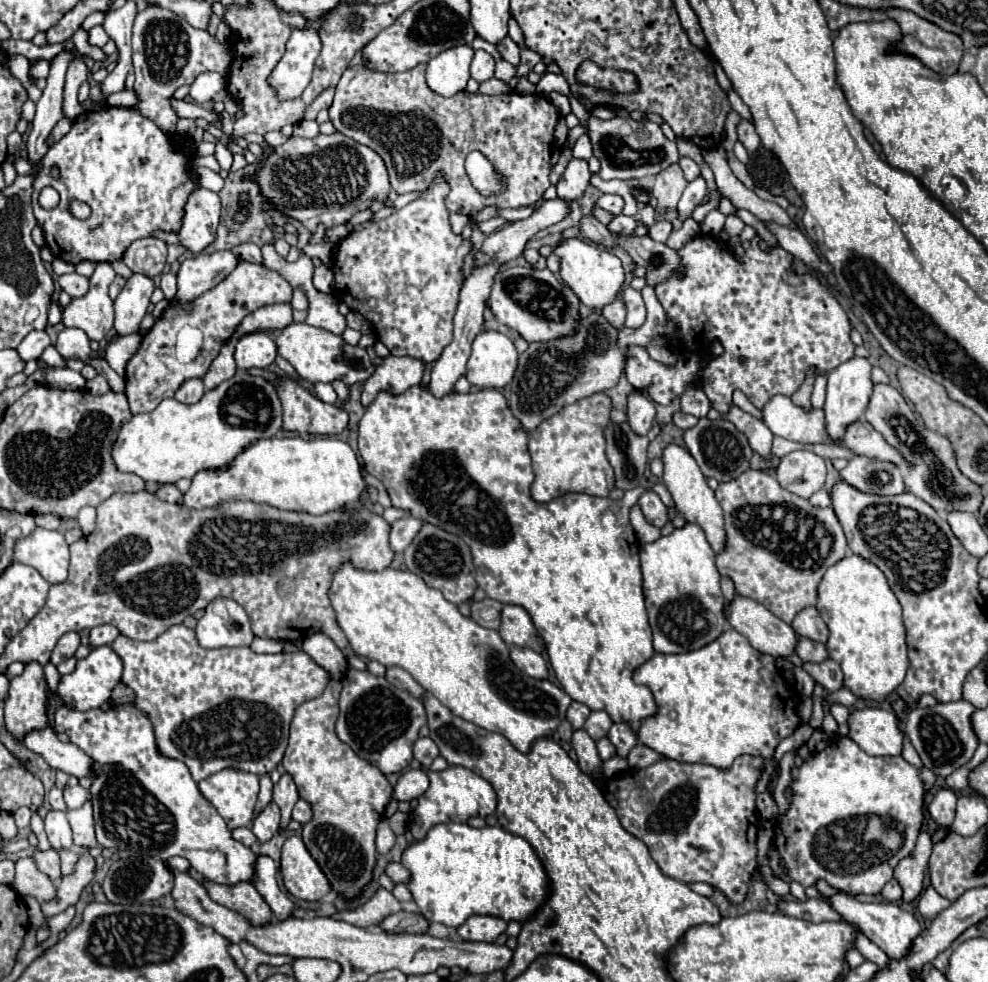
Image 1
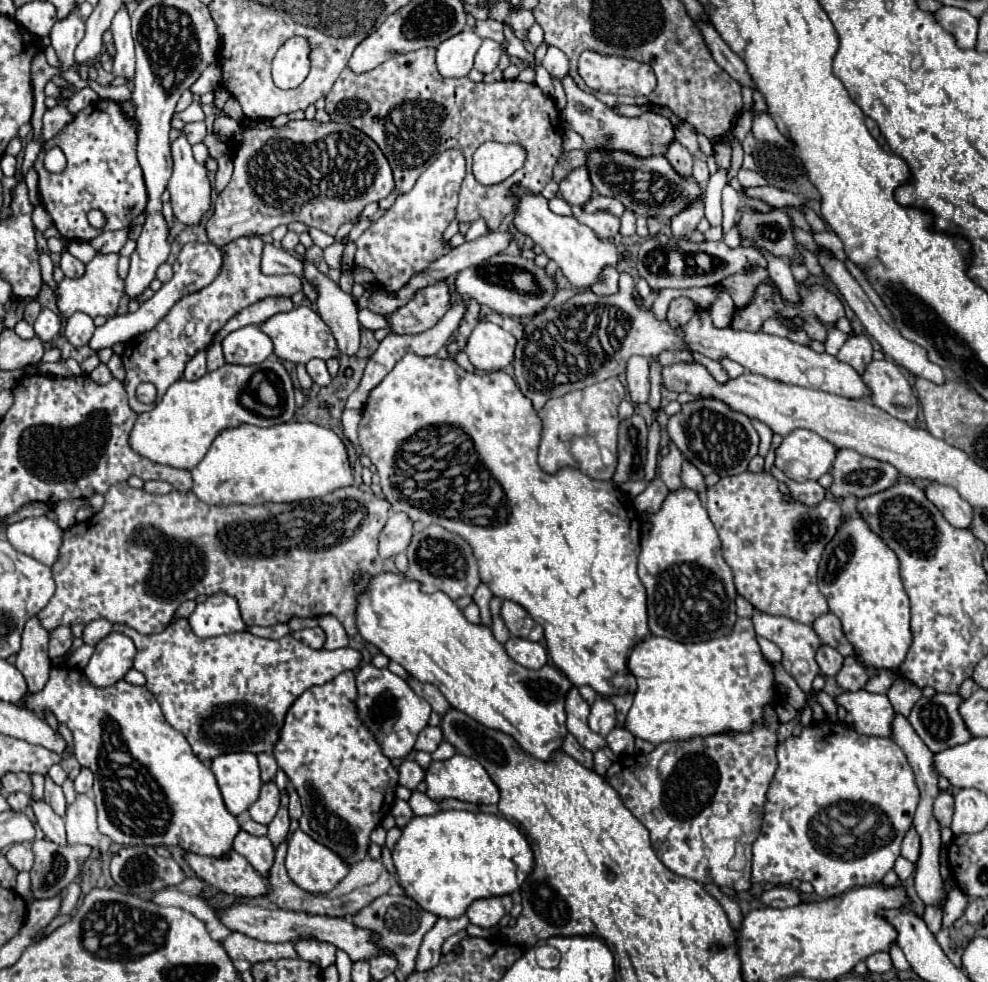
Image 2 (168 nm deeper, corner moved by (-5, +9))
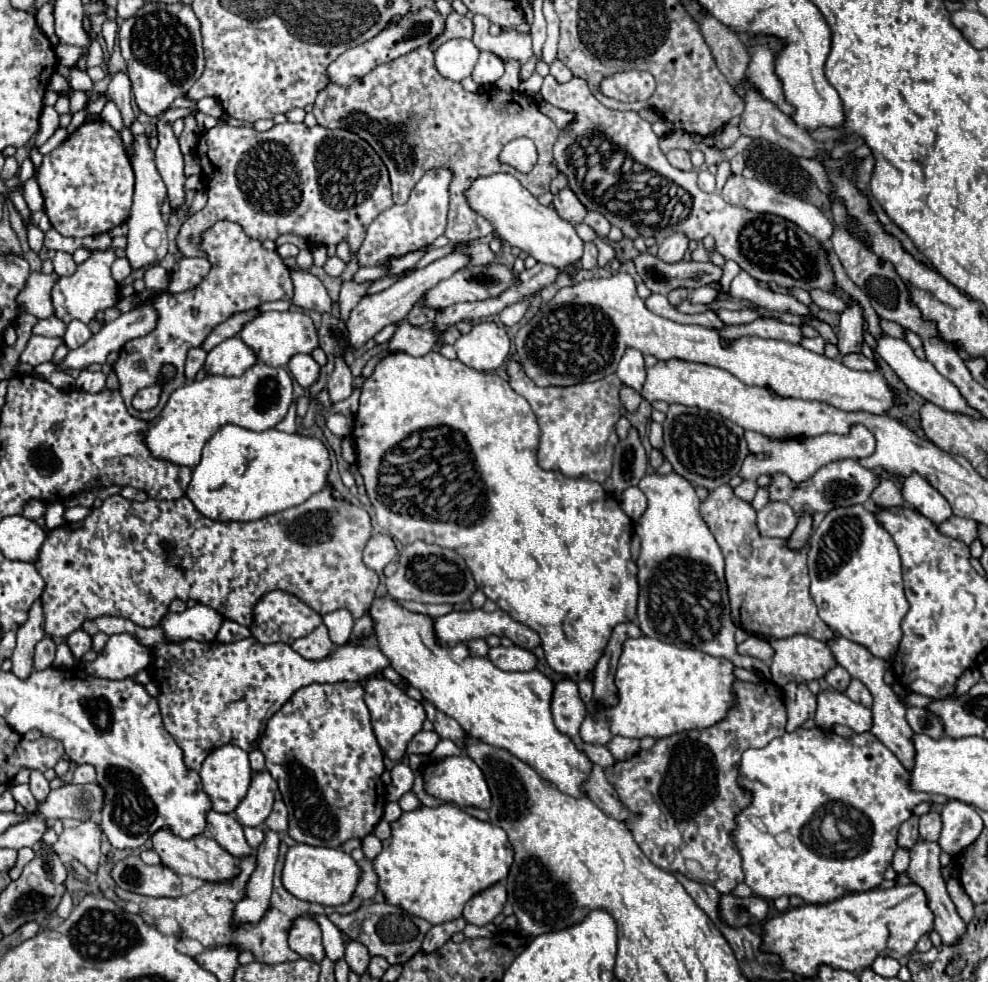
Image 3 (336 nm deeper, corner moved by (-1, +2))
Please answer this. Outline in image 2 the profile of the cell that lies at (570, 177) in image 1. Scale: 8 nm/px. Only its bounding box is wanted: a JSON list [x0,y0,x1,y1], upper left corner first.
[559,167,591,207]

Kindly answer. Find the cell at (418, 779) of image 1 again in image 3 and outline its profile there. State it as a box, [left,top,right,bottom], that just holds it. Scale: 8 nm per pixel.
[389,764,413,800]

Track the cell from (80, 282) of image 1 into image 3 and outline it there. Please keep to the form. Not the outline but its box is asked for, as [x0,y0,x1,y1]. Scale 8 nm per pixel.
[53,252,77,276]

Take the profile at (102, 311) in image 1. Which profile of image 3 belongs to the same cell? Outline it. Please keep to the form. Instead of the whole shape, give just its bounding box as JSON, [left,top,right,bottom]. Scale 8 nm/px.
[51,252,119,324]

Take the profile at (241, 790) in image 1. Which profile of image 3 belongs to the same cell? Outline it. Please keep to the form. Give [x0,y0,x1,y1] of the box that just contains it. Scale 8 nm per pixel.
[201,744,253,814]

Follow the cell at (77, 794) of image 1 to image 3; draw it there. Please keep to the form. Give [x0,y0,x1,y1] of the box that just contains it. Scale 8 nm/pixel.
[71,764,95,784]

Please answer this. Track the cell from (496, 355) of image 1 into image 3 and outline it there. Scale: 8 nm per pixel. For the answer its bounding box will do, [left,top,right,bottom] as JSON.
[455,322,509,372]

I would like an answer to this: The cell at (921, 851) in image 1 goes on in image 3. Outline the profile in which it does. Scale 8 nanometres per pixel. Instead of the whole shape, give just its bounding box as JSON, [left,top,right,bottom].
[897,816,919,850]

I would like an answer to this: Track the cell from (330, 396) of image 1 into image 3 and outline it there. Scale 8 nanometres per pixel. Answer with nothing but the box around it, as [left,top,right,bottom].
[287,354,321,388]

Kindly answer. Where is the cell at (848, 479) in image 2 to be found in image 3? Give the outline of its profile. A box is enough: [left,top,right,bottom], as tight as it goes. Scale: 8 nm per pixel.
[769,458,879,514]

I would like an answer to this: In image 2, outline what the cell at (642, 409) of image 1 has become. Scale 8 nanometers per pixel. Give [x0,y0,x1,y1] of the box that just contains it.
[627,355,649,403]

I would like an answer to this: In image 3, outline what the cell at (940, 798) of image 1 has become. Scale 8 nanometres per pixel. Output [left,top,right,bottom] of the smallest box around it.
[919,810,943,842]

